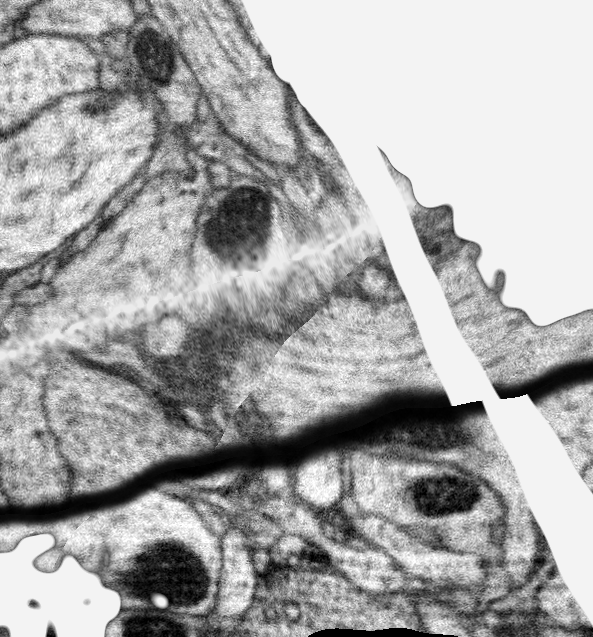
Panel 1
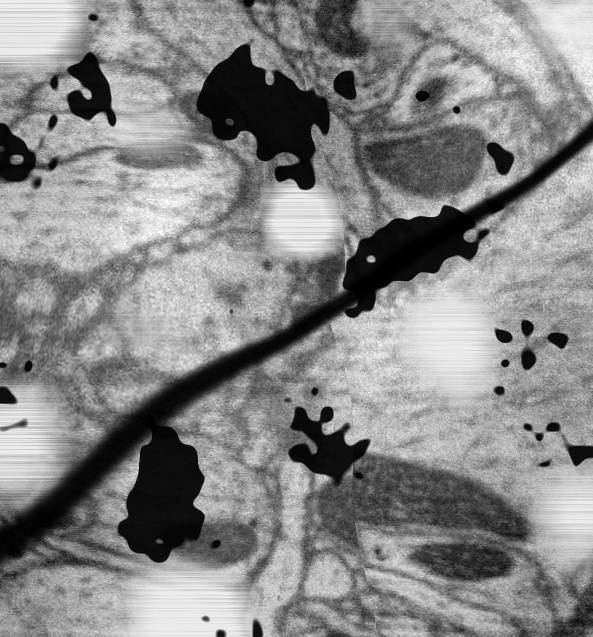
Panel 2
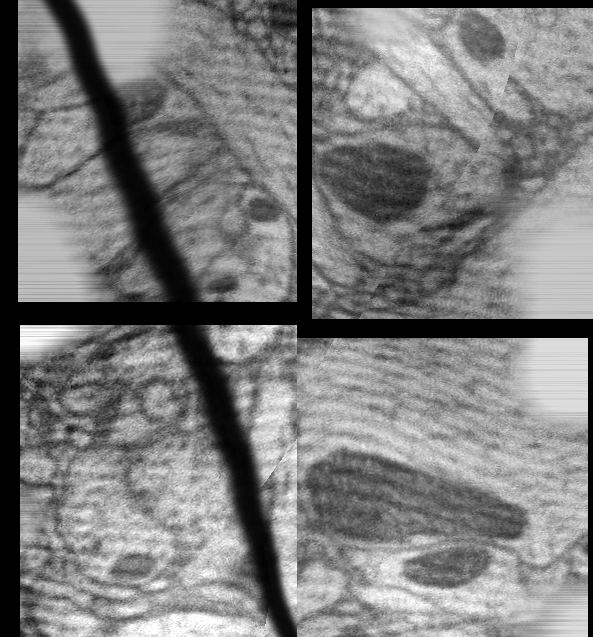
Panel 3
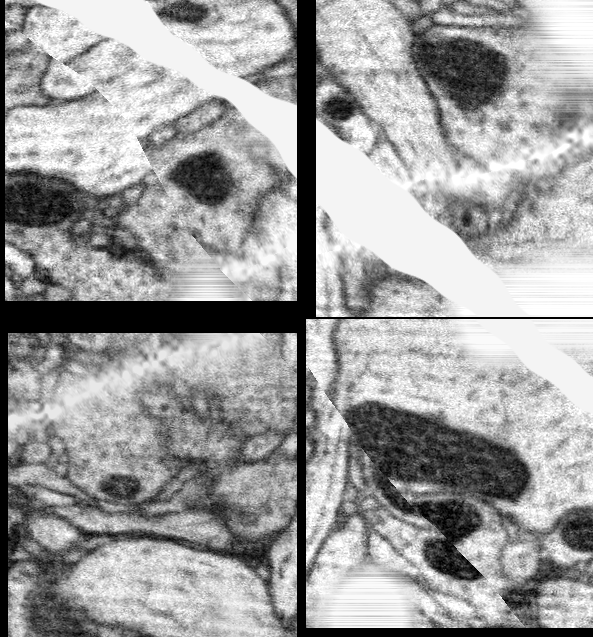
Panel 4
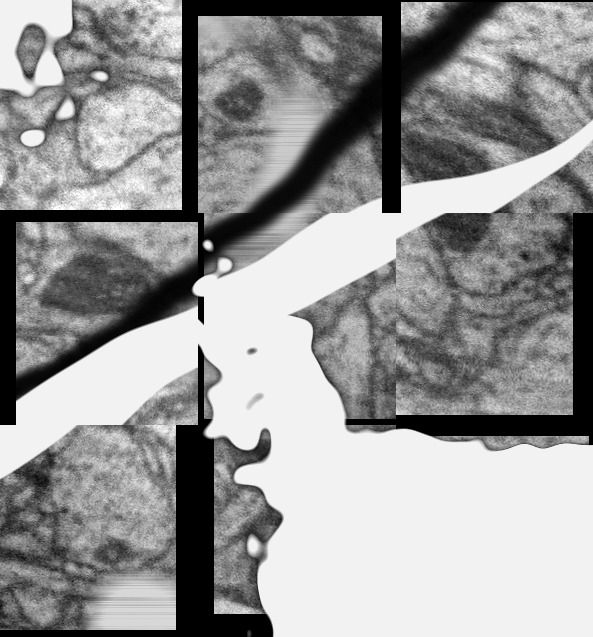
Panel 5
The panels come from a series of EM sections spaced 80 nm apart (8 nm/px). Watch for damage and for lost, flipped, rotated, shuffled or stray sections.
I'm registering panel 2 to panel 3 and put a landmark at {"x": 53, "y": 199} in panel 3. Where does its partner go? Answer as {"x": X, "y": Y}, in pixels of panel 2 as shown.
{"x": 57, "y": 178}

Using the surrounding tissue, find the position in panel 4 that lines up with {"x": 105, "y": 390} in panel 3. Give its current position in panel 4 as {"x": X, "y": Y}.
{"x": 87, "y": 289}

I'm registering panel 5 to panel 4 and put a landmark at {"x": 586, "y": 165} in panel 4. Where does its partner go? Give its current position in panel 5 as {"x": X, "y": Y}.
{"x": 559, "y": 304}

